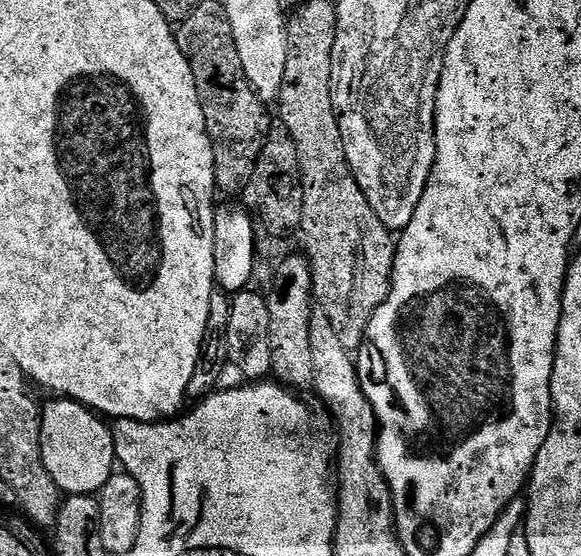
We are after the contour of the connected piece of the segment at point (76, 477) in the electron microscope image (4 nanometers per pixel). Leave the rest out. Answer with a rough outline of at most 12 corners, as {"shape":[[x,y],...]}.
{"shape":[[63,397],[41,410],[41,458],[65,494],[101,492],[113,430]]}

